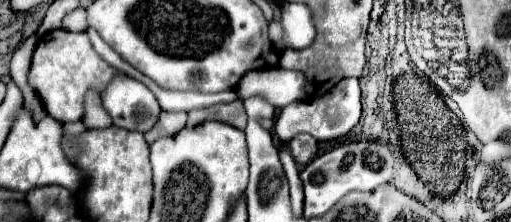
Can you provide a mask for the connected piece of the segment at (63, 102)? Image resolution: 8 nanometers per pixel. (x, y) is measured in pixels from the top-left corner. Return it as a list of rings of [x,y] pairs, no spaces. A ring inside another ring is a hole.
[[[54,30],[46,32],[32,58],[28,84],[38,92],[42,98],[42,104],[46,112],[56,118],[58,122],[76,122],[84,114],[84,96],[88,90],[102,90],[108,86],[108,82],[118,76],[120,72],[106,64],[92,48],[90,38],[86,32],[68,32],[68,30]]]

